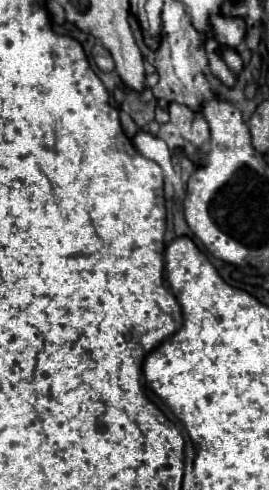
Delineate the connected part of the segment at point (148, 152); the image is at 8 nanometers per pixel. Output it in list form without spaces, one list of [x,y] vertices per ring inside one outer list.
[[[138,131],[136,135],[134,135],[134,145],[136,145],[136,149],[146,157],[146,159],[152,159],[152,161],[156,161],[160,167],[162,167],[162,171],[164,171],[164,175],[166,177],[172,177],[174,175],[174,169],[172,169],[172,159],[170,159],[170,149],[168,149],[168,145],[160,139],[160,137],[154,137],[154,135],[150,135],[148,131]]]

